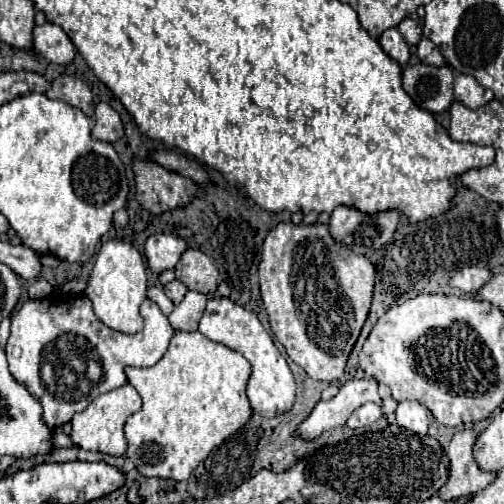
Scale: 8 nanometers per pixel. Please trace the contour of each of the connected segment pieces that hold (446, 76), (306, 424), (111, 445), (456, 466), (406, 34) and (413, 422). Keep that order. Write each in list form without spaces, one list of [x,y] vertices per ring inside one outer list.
[[[411,65],[403,69],[403,89],[419,109],[443,113],[453,101],[453,71],[451,67]]]
[[[375,379],[345,381],[333,399],[319,401],[315,405],[311,415],[299,425],[299,437],[301,439],[315,439],[329,429],[345,425],[347,417],[355,409],[359,409],[361,405],[365,405],[369,401],[383,405],[383,399],[379,395],[379,385]]]
[[[123,385],[119,389],[113,389],[109,393],[103,393],[99,395],[97,399],[91,401],[91,405],[81,411],[81,413],[75,413],[75,417],[71,419],[71,441],[73,445],[77,445],[79,449],[85,449],[85,451],[99,451],[99,453],[107,453],[107,455],[123,455],[125,449],[127,449],[127,441],[125,441],[125,435],[123,435],[123,425],[127,421],[127,417],[135,411],[141,409],[141,397],[139,393],[135,391],[133,385]]]
[[[471,429],[459,431],[453,435],[449,447],[445,449],[451,465],[449,465],[449,479],[437,493],[437,497],[443,497],[443,501],[453,499],[457,501],[461,497],[475,495],[495,479],[495,473],[481,471],[473,459],[471,447],[475,443],[475,437],[477,433]]]
[[[403,19],[397,27],[403,35],[403,39],[407,41],[407,45],[417,45],[421,41],[421,25],[415,19]]]
[[[401,401],[395,409],[397,425],[405,427],[417,435],[427,435],[429,429],[429,417],[427,409],[417,401]]]

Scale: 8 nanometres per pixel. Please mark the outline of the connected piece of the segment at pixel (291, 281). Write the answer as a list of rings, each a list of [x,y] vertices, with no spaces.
[[[279,223],[269,231],[261,251],[259,281],[265,313],[271,321],[275,339],[285,347],[285,353],[305,369],[311,379],[337,381],[345,371],[347,357],[359,337],[359,331],[367,319],[373,297],[375,267],[365,255],[357,255],[349,245],[335,241],[329,233],[329,225],[293,225]]]

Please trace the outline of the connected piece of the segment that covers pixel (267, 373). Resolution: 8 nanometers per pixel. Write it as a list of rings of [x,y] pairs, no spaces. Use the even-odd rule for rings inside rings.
[[[227,297],[207,299],[205,313],[199,321],[199,331],[215,343],[221,343],[237,353],[241,353],[251,363],[251,377],[247,383],[247,397],[253,411],[259,411],[265,417],[273,417],[275,413],[287,411],[295,403],[295,379],[285,357],[275,347],[271,335],[259,323],[253,311],[243,309]]]

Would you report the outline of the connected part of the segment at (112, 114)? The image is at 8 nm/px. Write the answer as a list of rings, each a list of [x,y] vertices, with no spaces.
[[[99,103],[95,107],[95,127],[93,137],[99,141],[117,141],[123,137],[123,123],[117,111],[113,111],[107,103]]]

